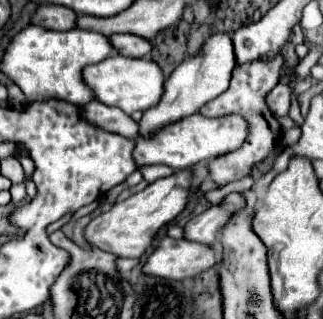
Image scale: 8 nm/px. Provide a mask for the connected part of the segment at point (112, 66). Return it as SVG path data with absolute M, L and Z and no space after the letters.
M115 55L115 57L103 59L101 63L85 67L83 79L85 79L85 85L91 87L93 99L101 101L103 105L119 107L127 115L133 115L135 111L145 111L153 107L153 103L159 103L163 93L163 83L165 83L165 75L161 73L155 61L131 59L123 55Z

